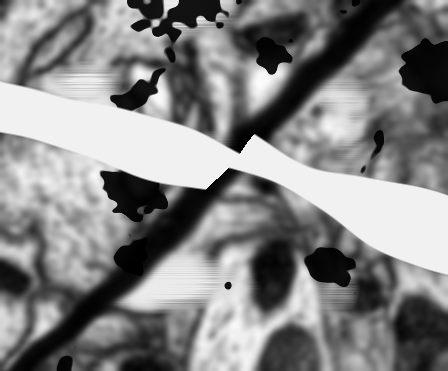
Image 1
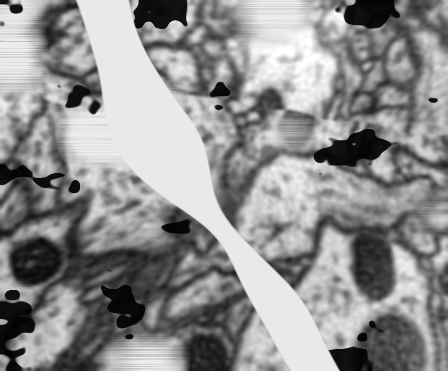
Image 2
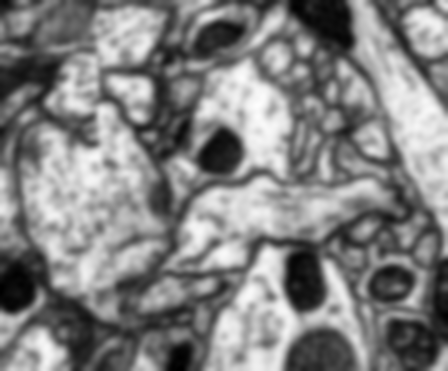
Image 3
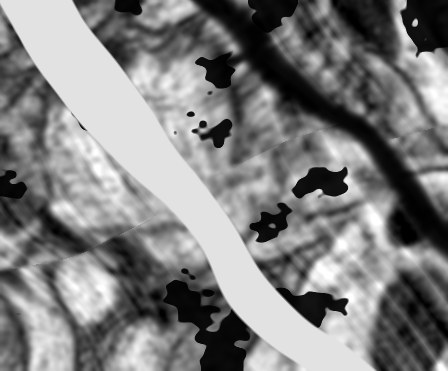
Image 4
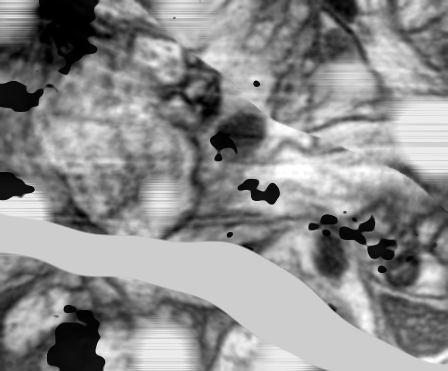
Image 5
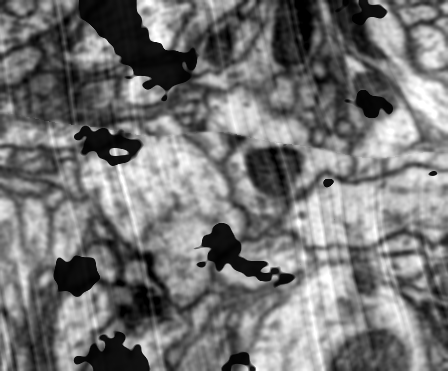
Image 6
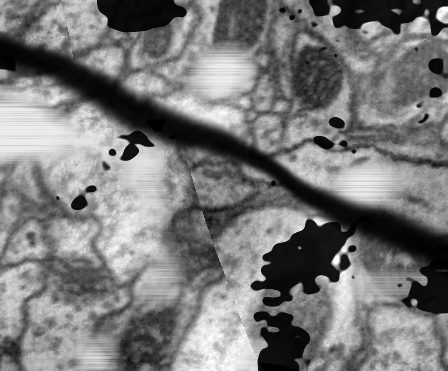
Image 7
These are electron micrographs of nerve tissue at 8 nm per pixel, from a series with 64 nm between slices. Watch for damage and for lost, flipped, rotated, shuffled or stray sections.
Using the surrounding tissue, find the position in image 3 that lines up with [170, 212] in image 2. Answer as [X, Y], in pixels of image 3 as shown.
[117, 223]

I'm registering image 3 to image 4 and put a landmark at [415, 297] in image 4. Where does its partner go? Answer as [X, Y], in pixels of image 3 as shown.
[318, 358]

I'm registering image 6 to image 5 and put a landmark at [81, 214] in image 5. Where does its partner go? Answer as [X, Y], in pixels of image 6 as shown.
[111, 230]

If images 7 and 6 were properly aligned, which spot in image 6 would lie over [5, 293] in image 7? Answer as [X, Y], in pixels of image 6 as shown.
[70, 326]

